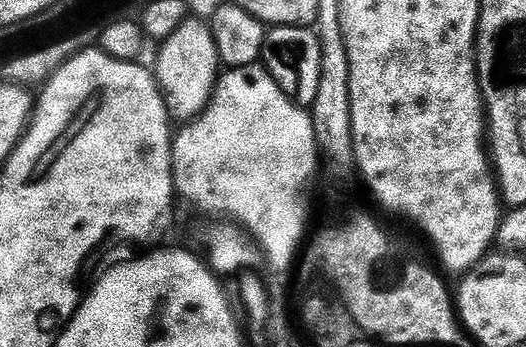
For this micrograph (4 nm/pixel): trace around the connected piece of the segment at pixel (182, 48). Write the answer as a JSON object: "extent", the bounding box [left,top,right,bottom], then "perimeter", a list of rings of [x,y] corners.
{"extent":[157,20,221,120],"perimeter":[[[186,20],[184,24],[160,43],[161,51],[157,54],[157,85],[165,96],[165,104],[174,119],[193,120],[204,111],[215,94],[219,82],[221,57],[217,55],[217,45],[213,39],[213,31],[201,22]]]}

